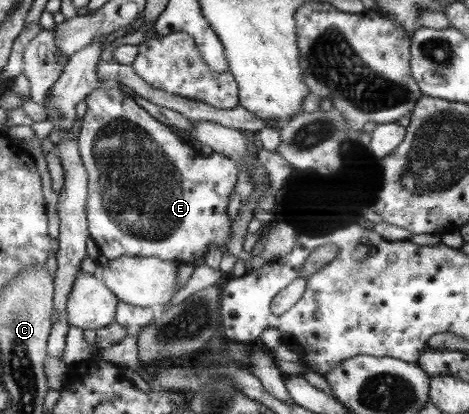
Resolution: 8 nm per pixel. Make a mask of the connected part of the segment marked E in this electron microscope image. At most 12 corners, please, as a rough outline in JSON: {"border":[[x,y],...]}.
{"border":[[118,81],[77,140],[109,260],[224,247],[238,164],[202,157]]}

